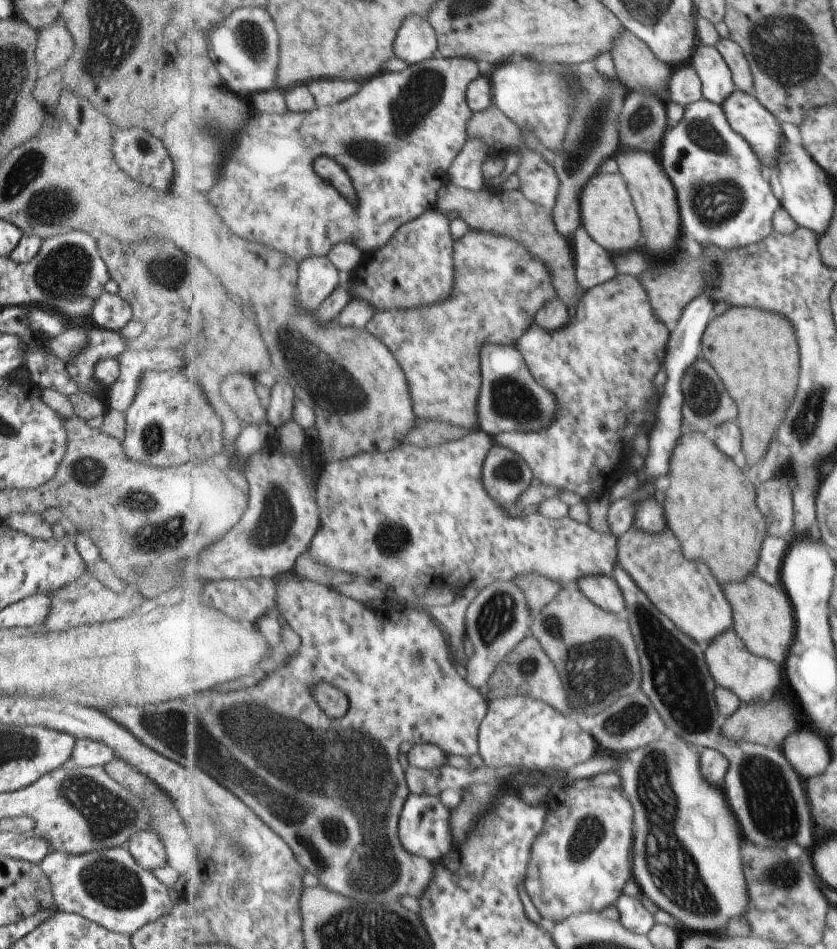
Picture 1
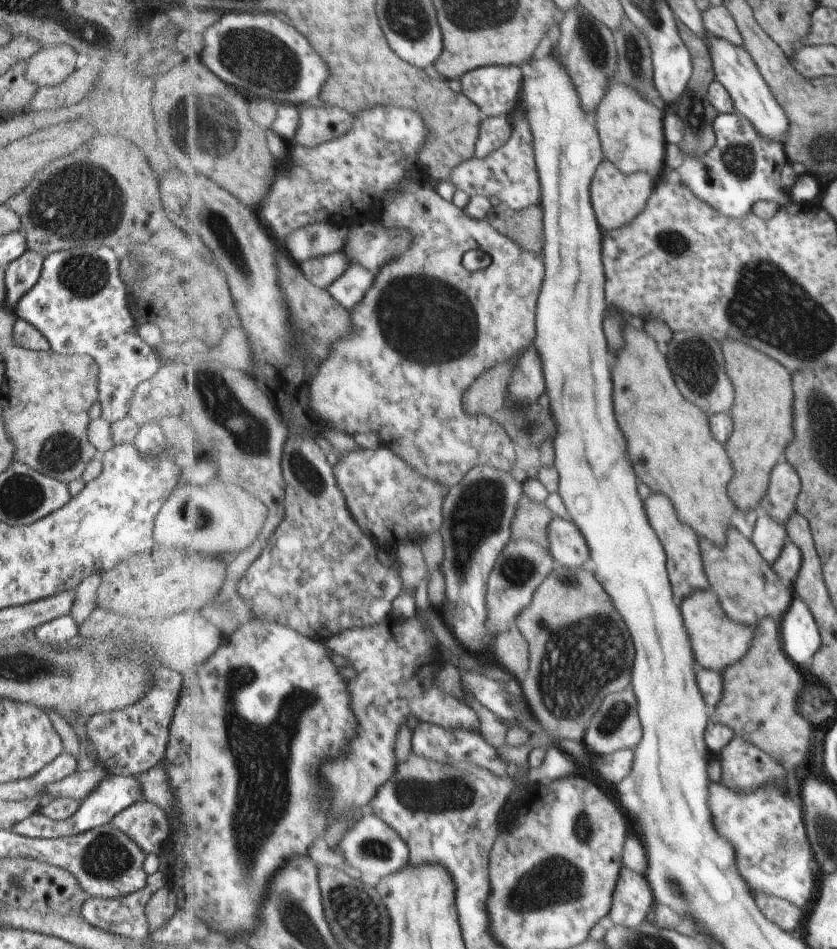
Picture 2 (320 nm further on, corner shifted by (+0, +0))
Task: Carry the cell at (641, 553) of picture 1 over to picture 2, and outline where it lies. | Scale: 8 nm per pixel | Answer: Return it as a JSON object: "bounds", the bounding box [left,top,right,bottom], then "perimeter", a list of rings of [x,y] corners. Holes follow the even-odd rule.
{"bounds":[645,492,711,602],"perimeter":[[[652,492],[646,498],[645,505],[650,523],[666,548],[670,581],[677,601],[682,602],[686,596],[695,591],[711,589],[702,559],[699,534],[695,532],[694,528],[691,528],[691,525],[682,521],[675,505],[666,494]]]}

